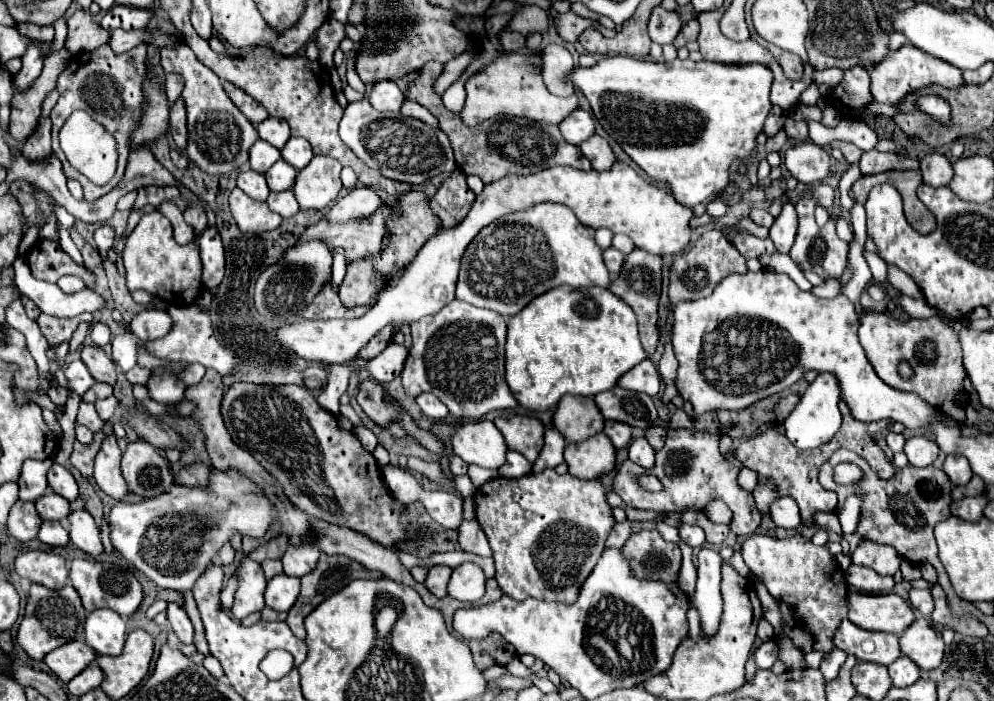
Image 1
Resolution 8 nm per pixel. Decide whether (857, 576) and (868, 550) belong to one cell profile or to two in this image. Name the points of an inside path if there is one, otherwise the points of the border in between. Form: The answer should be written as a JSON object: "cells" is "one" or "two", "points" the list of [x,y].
{"cells":"two","points":[[853,563],[858,566],[865,566],[874,569],[879,575],[882,576],[893,576]]}

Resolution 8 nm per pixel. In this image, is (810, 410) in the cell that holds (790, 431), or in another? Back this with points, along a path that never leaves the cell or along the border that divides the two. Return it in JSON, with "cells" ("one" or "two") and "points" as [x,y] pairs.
{"cells":"one","points":[[803,417]]}

